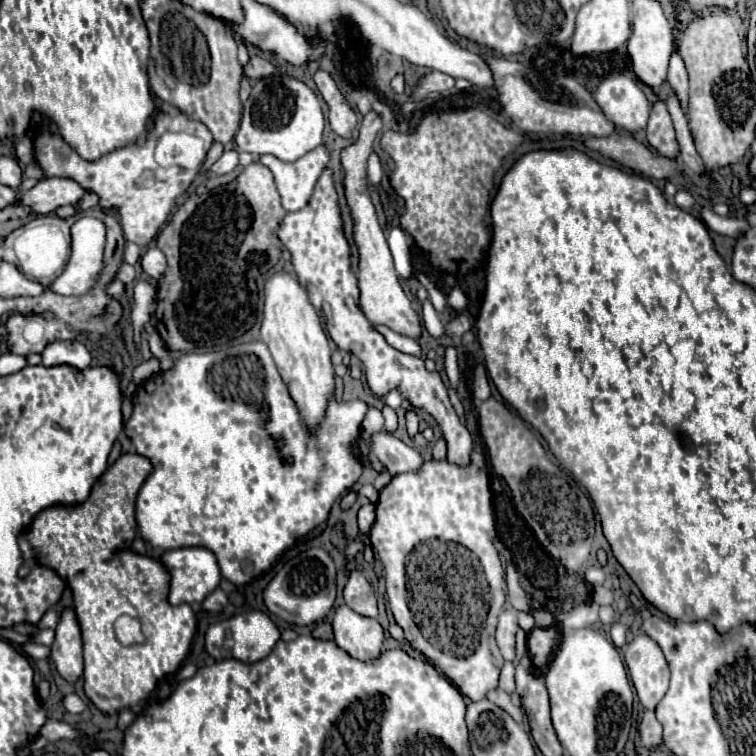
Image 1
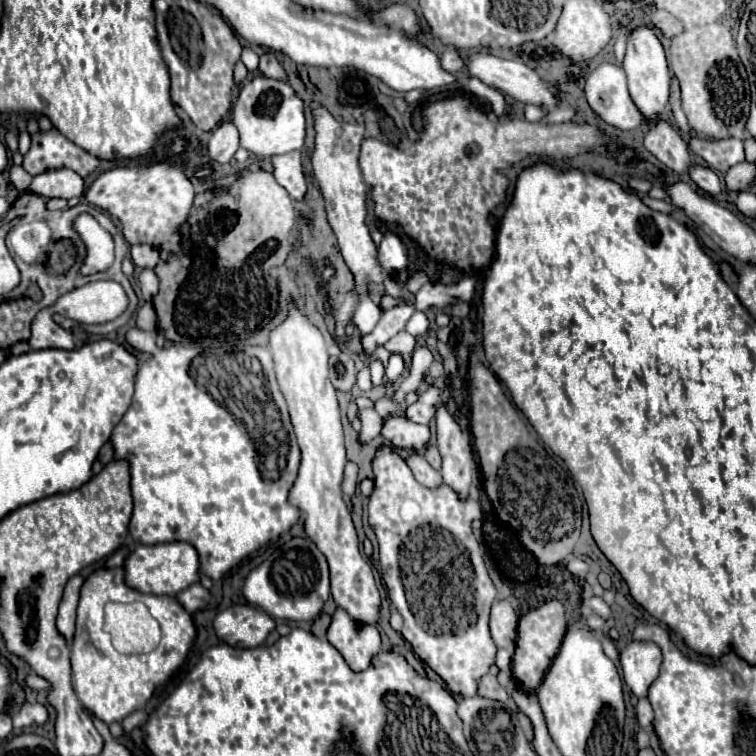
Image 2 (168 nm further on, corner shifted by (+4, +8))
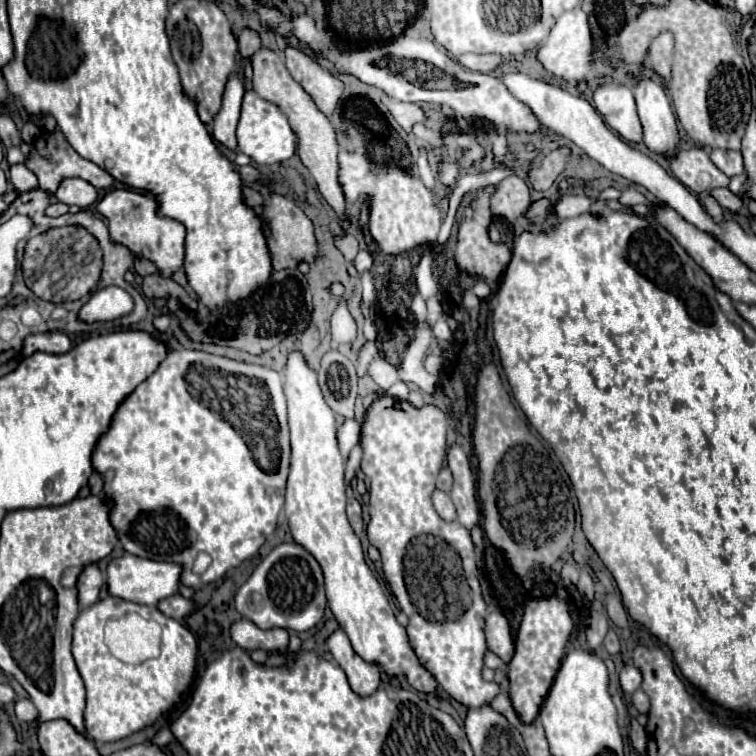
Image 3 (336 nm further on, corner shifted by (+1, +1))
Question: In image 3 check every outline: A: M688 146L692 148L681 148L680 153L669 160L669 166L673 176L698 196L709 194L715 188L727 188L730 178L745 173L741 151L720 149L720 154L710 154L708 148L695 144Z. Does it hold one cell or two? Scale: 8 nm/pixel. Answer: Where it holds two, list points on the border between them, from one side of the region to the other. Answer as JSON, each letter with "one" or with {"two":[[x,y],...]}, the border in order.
{"A":{"two":[[709,152],[709,159],[729,178]]}}

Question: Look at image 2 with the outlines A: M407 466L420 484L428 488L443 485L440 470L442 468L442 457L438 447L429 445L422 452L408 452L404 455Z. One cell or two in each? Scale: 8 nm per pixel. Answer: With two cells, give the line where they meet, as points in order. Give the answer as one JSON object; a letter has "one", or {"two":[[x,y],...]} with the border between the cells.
{"A":{"two":[[420,453],[429,463],[439,471]]}}

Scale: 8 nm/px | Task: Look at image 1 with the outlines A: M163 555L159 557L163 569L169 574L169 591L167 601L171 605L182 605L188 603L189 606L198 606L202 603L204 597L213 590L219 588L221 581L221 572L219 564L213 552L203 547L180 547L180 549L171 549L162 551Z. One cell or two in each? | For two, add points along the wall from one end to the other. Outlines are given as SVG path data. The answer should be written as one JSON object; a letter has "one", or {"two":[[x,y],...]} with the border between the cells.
{"A":"one"}

